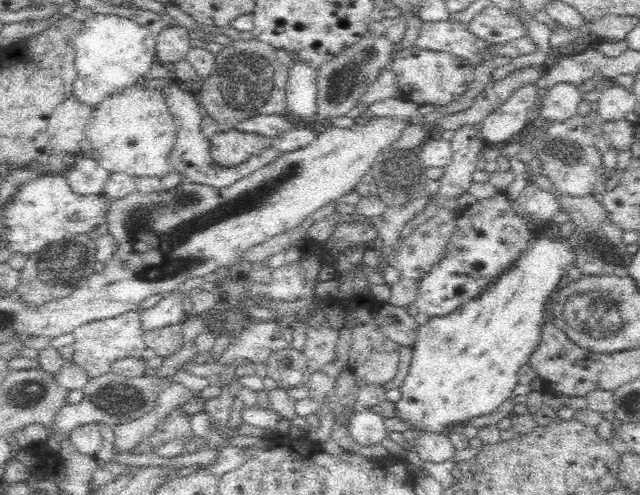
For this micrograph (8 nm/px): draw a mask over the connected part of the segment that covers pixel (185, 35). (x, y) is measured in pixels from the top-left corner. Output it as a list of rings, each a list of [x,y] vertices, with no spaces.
[[[179,24],[166,25],[156,37],[156,60],[163,66],[182,61],[192,49],[190,31]]]

